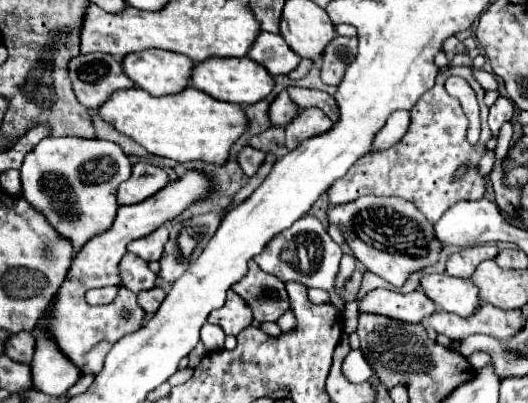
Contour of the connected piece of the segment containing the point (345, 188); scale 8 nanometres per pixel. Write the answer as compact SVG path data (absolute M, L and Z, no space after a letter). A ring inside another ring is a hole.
M448 66L446 70L442 70L436 78L434 88L430 88L418 100L418 104L410 110L410 116L412 116L410 128L400 142L396 142L394 146L390 146L386 150L368 152L364 158L360 158L348 170L348 174L344 178L340 178L338 182L334 182L334 186L330 186L330 190L328 190L330 204L334 204L334 206L336 204L346 204L346 202L352 202L354 198L360 198L360 196L366 196L366 194L400 196L400 198L412 202L414 206L418 206L418 210L422 210L422 214L426 218L430 218L430 222L436 222L456 202L484 198L486 176L482 176L478 172L478 162L486 154L486 142L492 138L492 132L486 124L488 106L484 104L484 90L474 80L472 68ZM452 74L466 78L468 84L476 92L476 98L478 98L478 104L480 104L480 116L482 116L482 136L480 136L478 146L472 146L466 140L468 118L466 118L466 114L460 106L460 100L448 96L448 92L444 90L444 82ZM466 160L470 162L470 170L464 178L456 180L454 172Z

